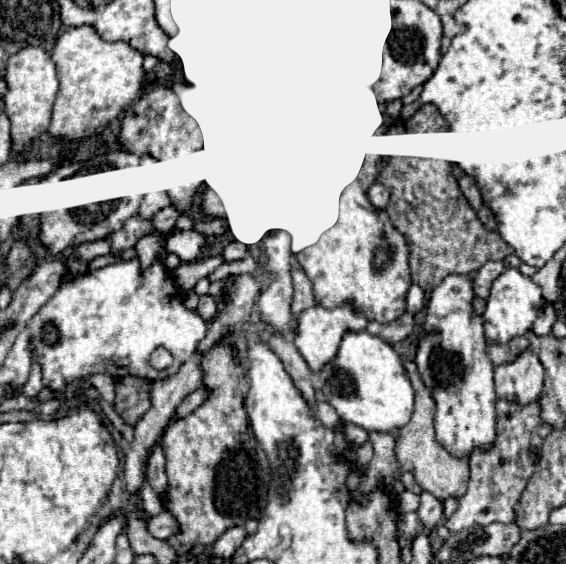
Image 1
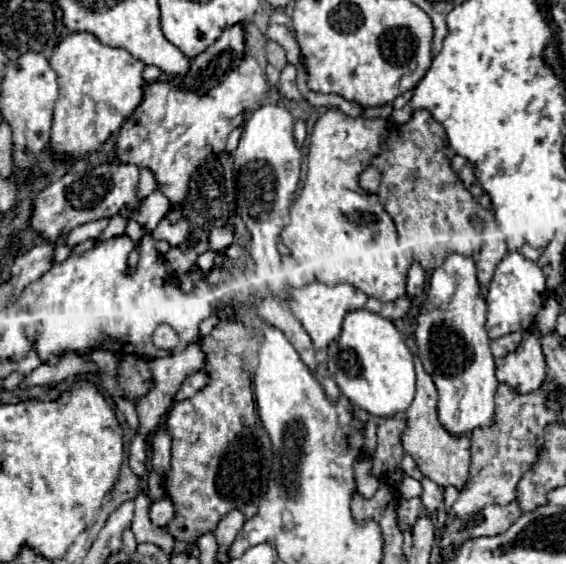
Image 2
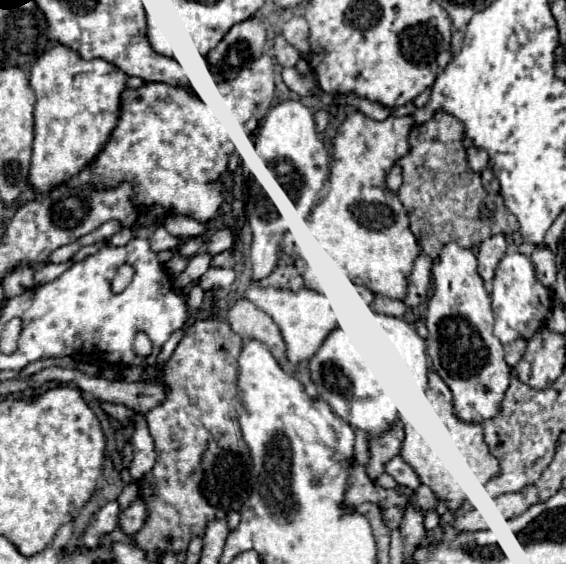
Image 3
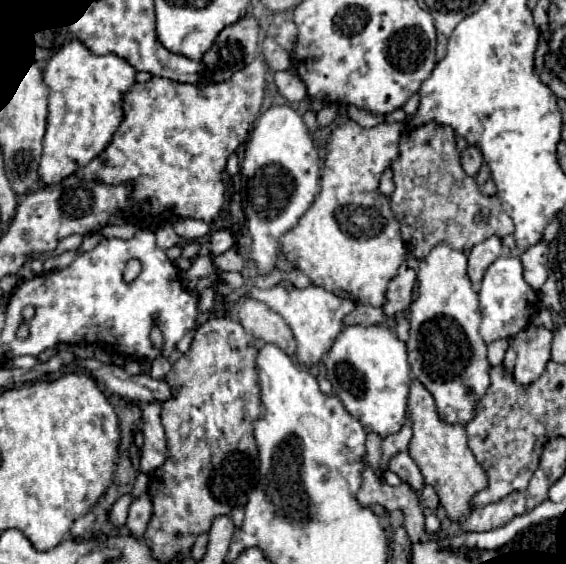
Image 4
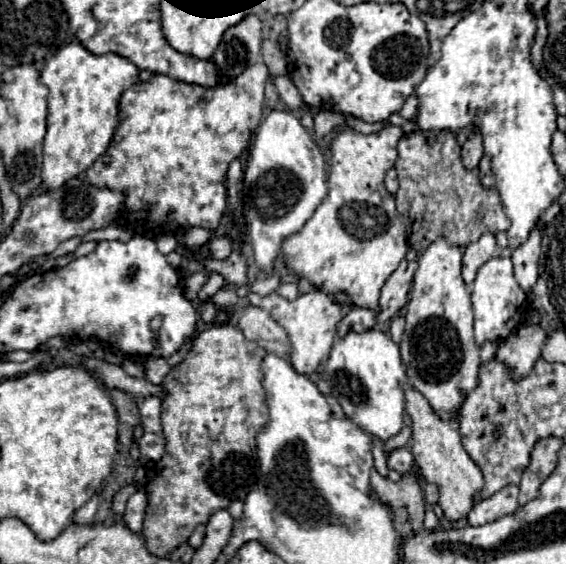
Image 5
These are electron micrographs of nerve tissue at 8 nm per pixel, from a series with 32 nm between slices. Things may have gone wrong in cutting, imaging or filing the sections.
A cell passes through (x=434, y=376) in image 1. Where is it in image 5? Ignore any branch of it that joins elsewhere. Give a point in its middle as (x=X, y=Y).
(x=442, y=361)

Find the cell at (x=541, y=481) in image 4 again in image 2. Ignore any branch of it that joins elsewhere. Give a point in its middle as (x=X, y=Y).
(x=553, y=469)

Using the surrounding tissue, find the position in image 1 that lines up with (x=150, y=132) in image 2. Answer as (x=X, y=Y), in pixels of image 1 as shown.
(x=149, y=123)

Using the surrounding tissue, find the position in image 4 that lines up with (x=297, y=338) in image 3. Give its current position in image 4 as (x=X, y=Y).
(x=310, y=337)

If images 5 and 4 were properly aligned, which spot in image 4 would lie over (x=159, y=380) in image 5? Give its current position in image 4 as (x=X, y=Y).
(x=159, y=378)

